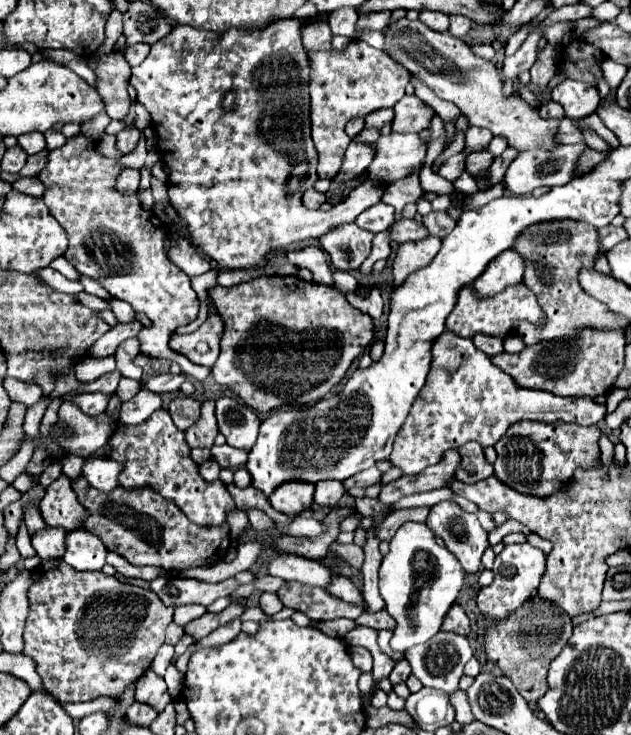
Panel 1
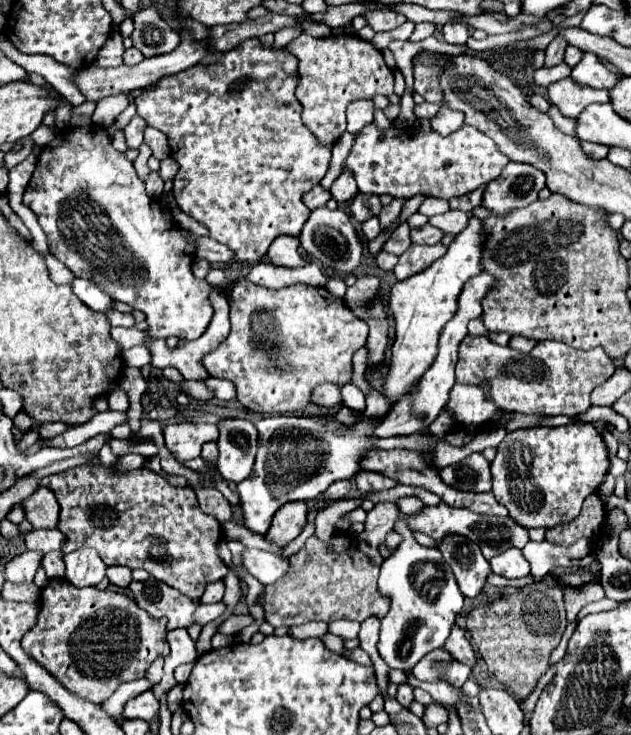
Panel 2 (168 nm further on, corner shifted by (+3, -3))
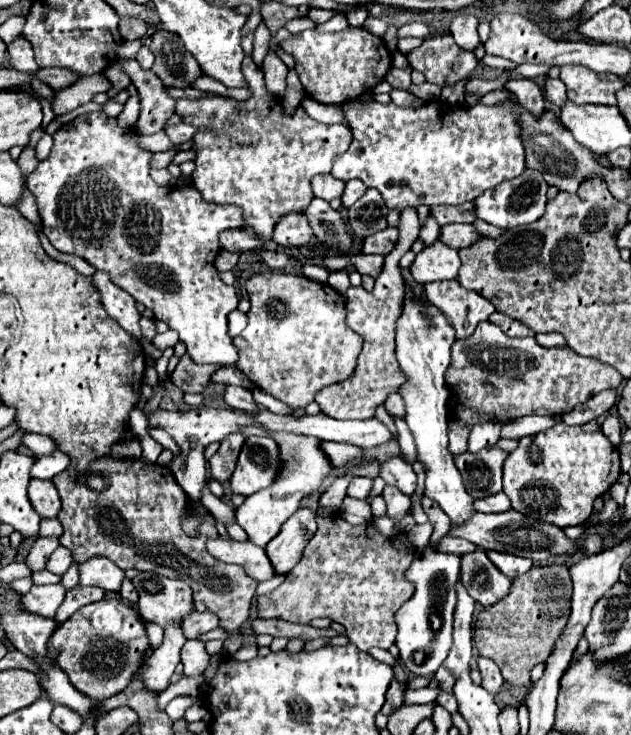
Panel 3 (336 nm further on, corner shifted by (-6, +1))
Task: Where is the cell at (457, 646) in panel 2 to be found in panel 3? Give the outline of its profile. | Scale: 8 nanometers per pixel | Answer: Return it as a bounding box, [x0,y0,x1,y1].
[477,657,503,695]

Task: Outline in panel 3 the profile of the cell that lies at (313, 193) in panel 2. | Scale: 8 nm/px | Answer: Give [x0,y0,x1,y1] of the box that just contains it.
[311,175,345,201]

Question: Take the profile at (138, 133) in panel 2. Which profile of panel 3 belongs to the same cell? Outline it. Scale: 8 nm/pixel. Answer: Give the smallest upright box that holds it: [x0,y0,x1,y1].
[119,59,175,135]

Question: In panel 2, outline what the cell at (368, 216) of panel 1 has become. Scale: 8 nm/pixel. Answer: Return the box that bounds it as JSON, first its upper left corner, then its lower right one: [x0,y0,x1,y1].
[362,217,380,241]

